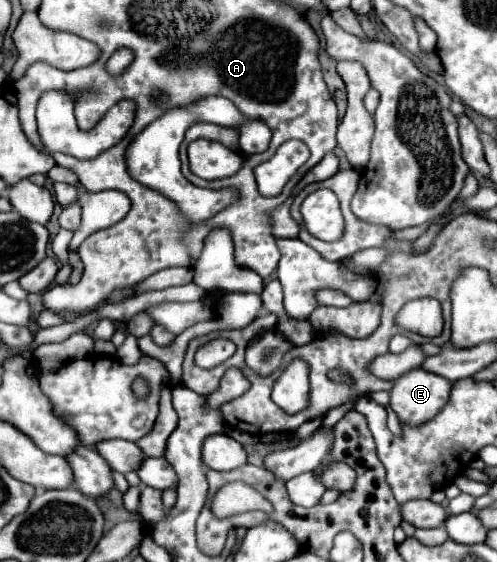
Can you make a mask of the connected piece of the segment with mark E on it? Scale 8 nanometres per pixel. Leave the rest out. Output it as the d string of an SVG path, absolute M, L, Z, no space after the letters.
M415 367L403 373L393 381L391 407L397 413L399 421L419 425L435 417L439 409L447 403L451 393L451 381L425 371L423 367Z

